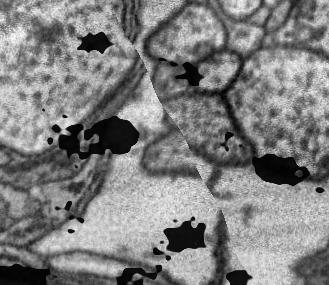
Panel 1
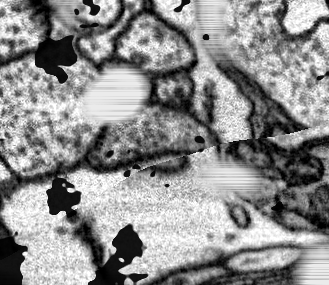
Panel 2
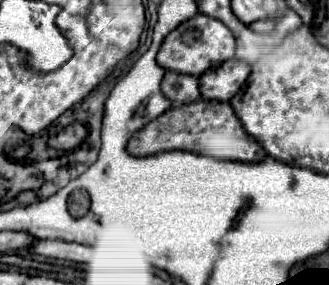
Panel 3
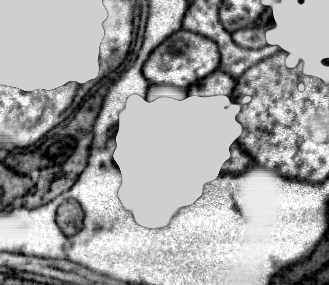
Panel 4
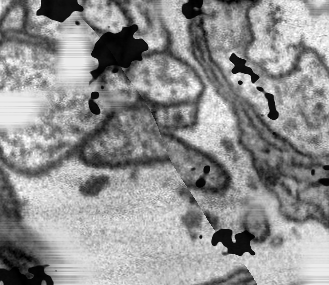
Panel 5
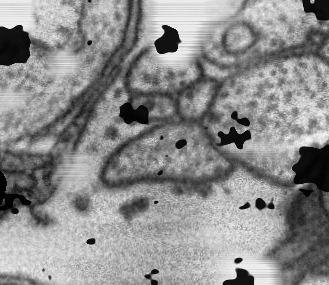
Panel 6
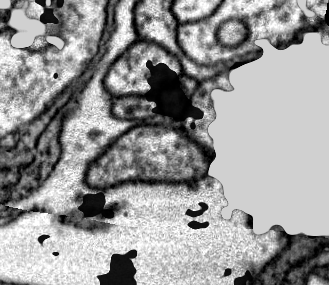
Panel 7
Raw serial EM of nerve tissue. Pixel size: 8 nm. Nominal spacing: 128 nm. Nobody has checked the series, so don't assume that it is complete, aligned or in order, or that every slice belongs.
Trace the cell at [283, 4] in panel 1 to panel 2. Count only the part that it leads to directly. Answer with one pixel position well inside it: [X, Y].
[41, 111]

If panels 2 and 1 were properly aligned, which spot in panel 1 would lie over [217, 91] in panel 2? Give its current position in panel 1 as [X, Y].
[135, 113]

